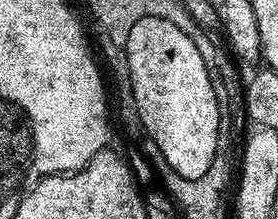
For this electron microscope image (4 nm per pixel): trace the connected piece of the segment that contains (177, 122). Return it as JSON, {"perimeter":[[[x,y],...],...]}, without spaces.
{"perimeter":[[[142,18],[130,29],[126,52],[143,133],[154,140],[164,162],[178,176],[190,180],[206,176],[216,155],[220,120],[218,100],[198,48],[174,24],[164,19]]]}

